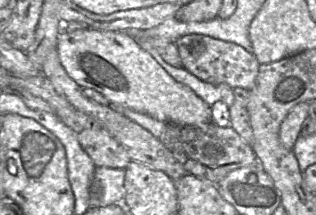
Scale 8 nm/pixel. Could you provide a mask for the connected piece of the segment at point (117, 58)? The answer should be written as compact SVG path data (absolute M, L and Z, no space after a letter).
M92 28L73 32L62 30L57 42L59 60L69 75L82 89L90 88L101 93L109 106L128 108L132 111L147 114L166 123L179 123L194 126L206 126L212 123L212 109L189 87L172 78L165 69L142 49L135 38L127 31L101 31Z

